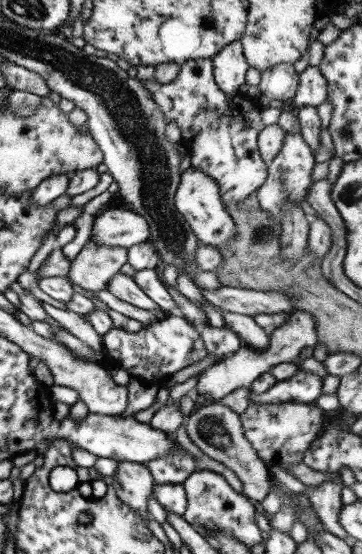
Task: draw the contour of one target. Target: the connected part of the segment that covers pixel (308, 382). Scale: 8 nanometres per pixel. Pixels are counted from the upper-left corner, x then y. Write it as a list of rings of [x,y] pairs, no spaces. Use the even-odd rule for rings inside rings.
[[[298,370],[292,377],[276,383],[256,395],[248,388],[248,402],[252,404],[312,403],[322,391],[322,378],[312,372]]]

